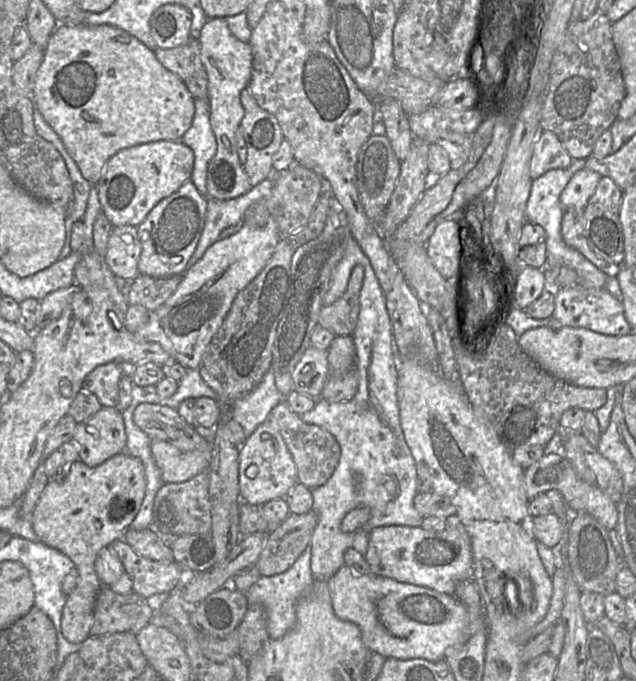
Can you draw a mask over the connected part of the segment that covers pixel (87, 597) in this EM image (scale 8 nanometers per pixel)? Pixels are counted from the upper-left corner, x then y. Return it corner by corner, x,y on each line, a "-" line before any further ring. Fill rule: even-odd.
122,452
95,467
89,467
78,459
71,465
63,480
49,480
41,492
31,516
33,530
39,542
69,557
78,571
76,587
67,596
61,617
62,635
71,643
81,644
89,636
94,622
95,601
103,586
95,572
96,555
101,548
111,546
113,542
122,538
140,509
145,489
146,479
142,462

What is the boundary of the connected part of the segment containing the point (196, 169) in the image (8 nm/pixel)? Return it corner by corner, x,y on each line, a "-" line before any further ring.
194,99
195,113
190,128
180,138
194,154
190,181
207,198
206,177
208,164
216,152
216,139
210,126
209,104
205,99

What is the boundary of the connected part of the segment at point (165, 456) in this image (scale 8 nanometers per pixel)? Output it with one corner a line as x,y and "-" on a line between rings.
152,440
151,452
164,483
185,482
209,467
202,452
182,451
165,441

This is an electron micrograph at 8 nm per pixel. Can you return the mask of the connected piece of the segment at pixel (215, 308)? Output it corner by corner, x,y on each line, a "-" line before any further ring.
269,216
262,227
253,227
242,222
236,233
223,240
218,239
195,264
186,269
175,292
153,311
148,322
133,334
143,341
160,344
174,362
186,369
198,369
206,348
222,325
236,295
260,273
280,240
278,225
273,216

